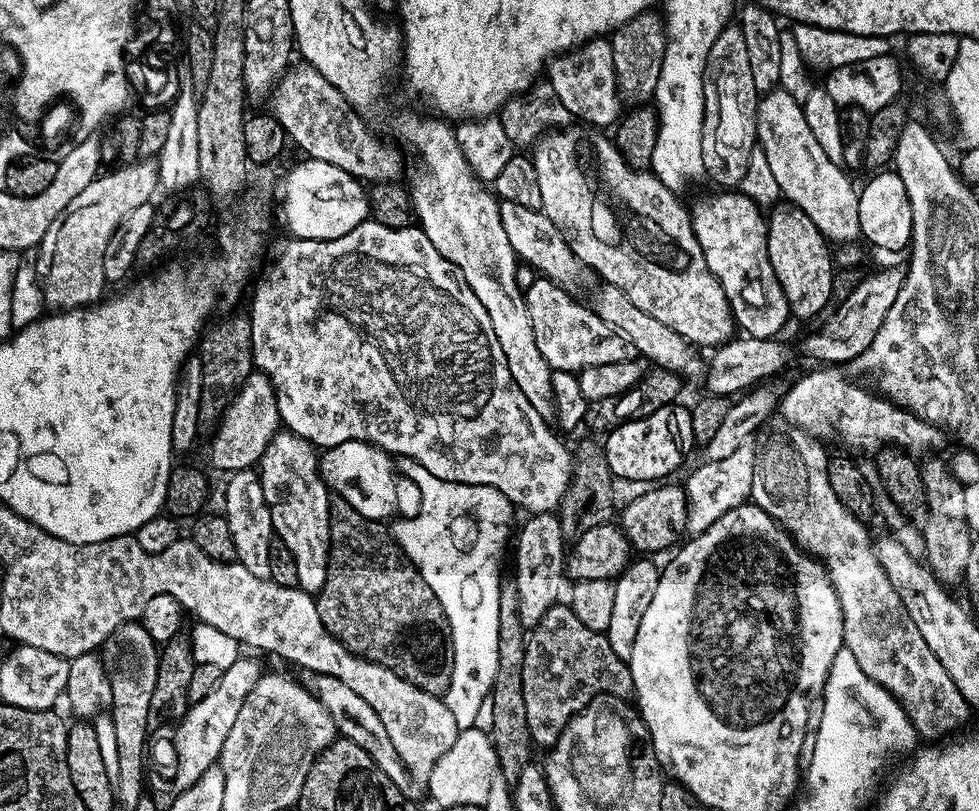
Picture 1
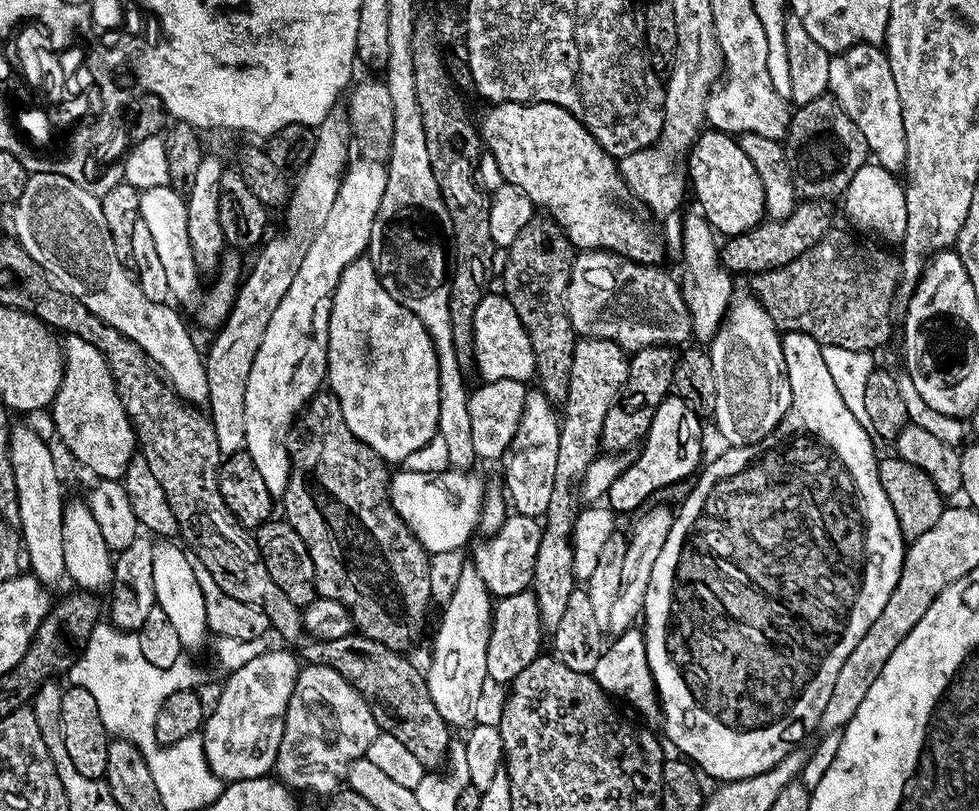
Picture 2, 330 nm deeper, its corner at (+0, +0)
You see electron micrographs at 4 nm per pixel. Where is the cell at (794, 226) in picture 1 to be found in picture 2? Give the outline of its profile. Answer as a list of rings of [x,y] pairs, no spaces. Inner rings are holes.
[[[715,130],[701,131],[700,138],[692,144],[692,151],[686,157],[686,174],[690,179],[690,188],[696,191],[696,200],[700,203],[699,211],[709,226],[721,237],[737,236],[749,232],[765,219],[764,191],[762,178],[758,178],[758,170],[754,170],[754,162],[746,158],[739,139],[735,135]]]

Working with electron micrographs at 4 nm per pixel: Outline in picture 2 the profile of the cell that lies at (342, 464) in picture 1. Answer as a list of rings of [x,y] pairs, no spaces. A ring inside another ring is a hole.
[[[415,470],[393,471],[388,481],[388,493],[394,510],[406,522],[406,526],[418,538],[425,552],[452,552],[460,548],[472,535],[477,535],[480,509],[484,504],[486,486],[473,473],[460,470],[455,473],[456,484],[448,480],[443,484],[441,477]]]

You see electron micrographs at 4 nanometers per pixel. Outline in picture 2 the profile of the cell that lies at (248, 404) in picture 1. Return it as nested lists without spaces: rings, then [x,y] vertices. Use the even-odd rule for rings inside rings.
[[[65,335],[62,351],[64,377],[50,405],[52,424],[56,427],[61,442],[68,447],[69,454],[78,463],[85,464],[93,472],[93,477],[120,480],[128,469],[128,463],[137,455],[138,441],[136,429],[132,427],[116,392],[112,372],[108,369],[103,354],[94,350],[90,342],[82,342],[82,338]]]

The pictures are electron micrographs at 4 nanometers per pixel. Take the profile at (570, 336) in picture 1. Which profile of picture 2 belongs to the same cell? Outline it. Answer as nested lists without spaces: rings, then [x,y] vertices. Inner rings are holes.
[[[485,294],[474,310],[474,326],[472,327],[472,350],[474,353],[475,371],[484,375],[485,381],[489,380],[523,380],[531,381],[536,376],[535,352],[531,348],[527,331],[519,321],[518,314],[503,294]]]

